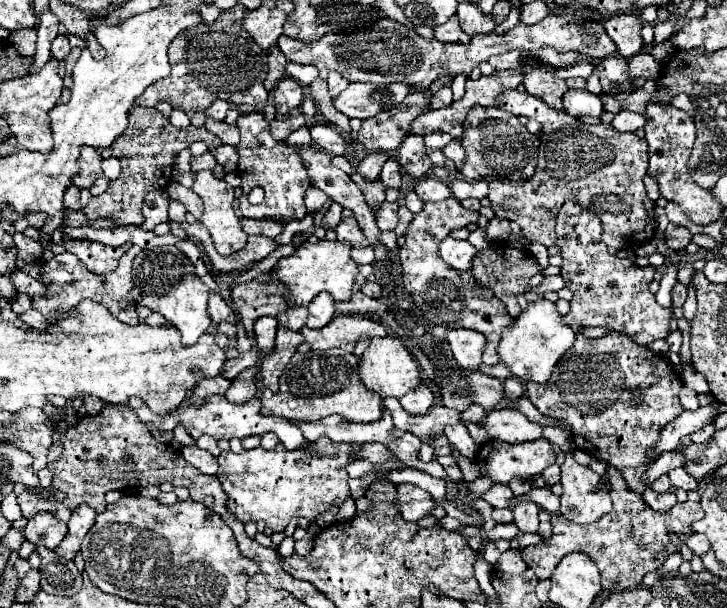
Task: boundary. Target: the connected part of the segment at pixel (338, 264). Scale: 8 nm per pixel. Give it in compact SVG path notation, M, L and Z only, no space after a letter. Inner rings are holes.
M319 240L317 244L303 242L289 258L281 258L277 268L273 268L271 276L277 276L283 284L289 286L289 298L293 306L307 306L319 292L327 290L335 300L351 300L351 288L355 276L359 274L359 266L351 258L351 246L345 242L329 242Z

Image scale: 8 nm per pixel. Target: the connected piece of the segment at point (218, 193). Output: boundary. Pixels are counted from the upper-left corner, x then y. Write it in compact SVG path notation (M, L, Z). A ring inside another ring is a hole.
M201 170L201 172L195 174L193 192L197 192L199 198L203 200L205 212L203 212L203 216L201 216L201 222L203 222L203 226L209 230L209 234L211 234L211 238L213 238L213 244L215 244L217 252L223 254L223 256L229 256L229 254L233 254L233 252L245 248L245 244L247 244L247 234L243 232L241 222L239 222L239 218L235 216L233 206L231 206L231 204L233 204L233 198L235 198L233 186L229 186L225 180L215 178L213 172Z

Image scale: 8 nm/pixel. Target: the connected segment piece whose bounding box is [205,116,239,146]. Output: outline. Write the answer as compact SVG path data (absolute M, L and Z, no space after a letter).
M207 118L205 120L205 128L209 132L213 132L215 136L219 136L223 140L223 144L231 144L231 146L237 146L239 144L239 130L223 120L215 120L215 118Z

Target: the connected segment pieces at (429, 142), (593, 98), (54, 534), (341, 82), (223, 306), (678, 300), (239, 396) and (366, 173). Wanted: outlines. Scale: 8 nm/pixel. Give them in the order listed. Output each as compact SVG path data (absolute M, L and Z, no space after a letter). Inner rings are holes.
M435 132L435 134L427 134L427 136L425 136L425 146L427 146L429 150L439 150L439 148L443 148L447 142L451 142L451 136L449 136L449 134Z
M569 90L563 96L563 110L571 116L601 116L603 114L603 102L597 94L591 94L589 90Z
M39 512L27 522L23 534L31 544L55 550L55 546L61 544L61 540L67 534L67 524L59 522L49 512Z
M329 72L329 78L327 78L327 86L329 86L329 94L331 98L335 98L341 90L345 90L349 86L349 80L339 76L339 72Z
M211 292L211 296L209 296L209 316L211 316L213 324L217 324L219 320L235 322L233 308L229 306L229 302L223 300L221 294L215 294L215 292Z
M677 282L673 286L673 290L671 290L671 298L673 298L673 306L683 306L683 302L687 298L687 286L681 284L681 282Z
M247 368L243 370L231 384L231 388L225 392L227 400L231 400L233 404L245 404L249 400L253 400L257 396L257 388L255 388L255 374L257 368Z
M383 152L369 154L367 158L363 158L363 160L359 162L357 172L363 174L365 180L377 180L377 178L379 178L379 172L381 172L381 168L383 168L383 164L385 164L385 160L387 160L387 154L383 154Z

